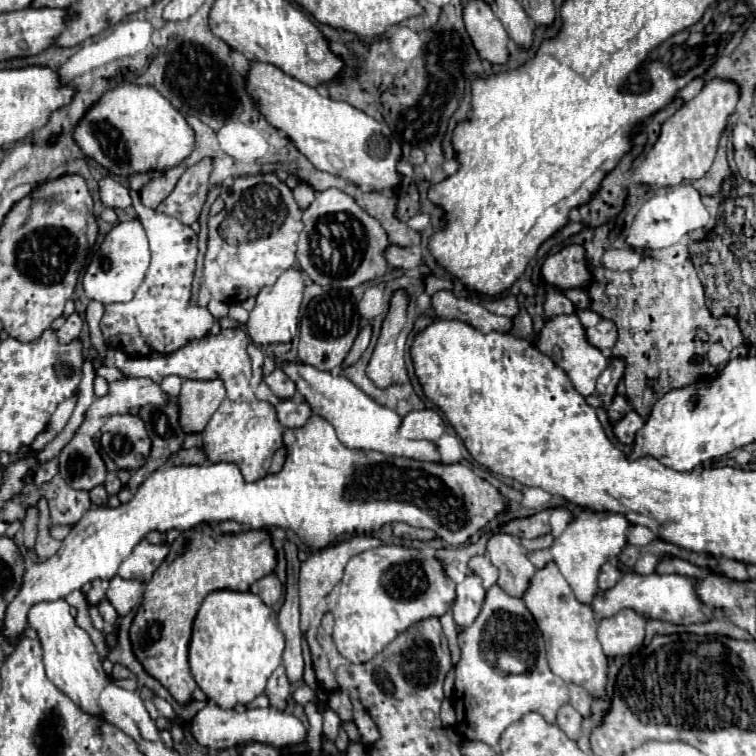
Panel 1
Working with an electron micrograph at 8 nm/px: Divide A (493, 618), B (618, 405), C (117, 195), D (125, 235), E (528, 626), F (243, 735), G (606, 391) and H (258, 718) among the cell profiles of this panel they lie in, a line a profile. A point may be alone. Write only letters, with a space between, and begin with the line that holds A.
A E
B
C
D
F H
G

